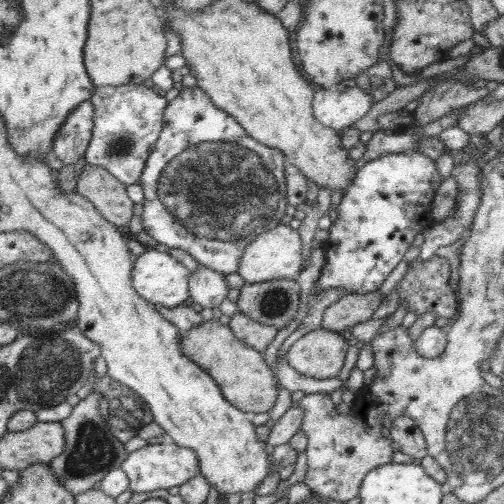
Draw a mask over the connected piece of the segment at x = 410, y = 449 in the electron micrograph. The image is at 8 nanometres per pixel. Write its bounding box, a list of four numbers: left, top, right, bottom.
[387,416,427,459]

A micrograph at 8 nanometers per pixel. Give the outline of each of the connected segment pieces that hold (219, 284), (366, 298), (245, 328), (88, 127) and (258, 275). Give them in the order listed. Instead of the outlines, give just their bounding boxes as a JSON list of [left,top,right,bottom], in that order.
[[189,265,229,308],[322,290,383,335],[227,313,279,356],[52,99,94,166],[238,225,306,283]]

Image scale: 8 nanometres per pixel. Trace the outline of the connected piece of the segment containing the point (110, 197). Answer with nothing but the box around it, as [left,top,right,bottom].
[75,163,133,227]

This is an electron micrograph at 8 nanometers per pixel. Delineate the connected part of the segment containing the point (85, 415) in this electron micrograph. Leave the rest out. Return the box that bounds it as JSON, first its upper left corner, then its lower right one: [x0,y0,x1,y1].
[49,390,128,497]

